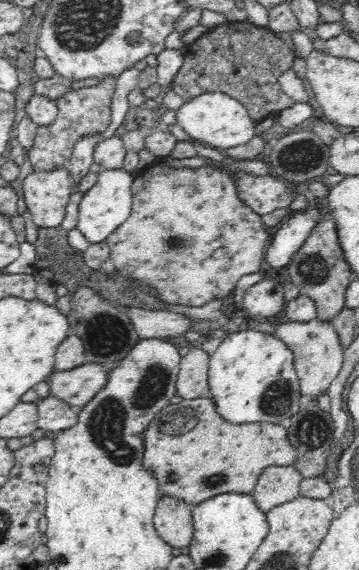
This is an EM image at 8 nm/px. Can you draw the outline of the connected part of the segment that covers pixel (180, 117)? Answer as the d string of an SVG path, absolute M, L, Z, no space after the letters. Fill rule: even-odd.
M221 92L202 93L193 100L183 103L176 111L176 123L195 140L218 150L241 146L255 135L256 121L249 116L244 104Z

